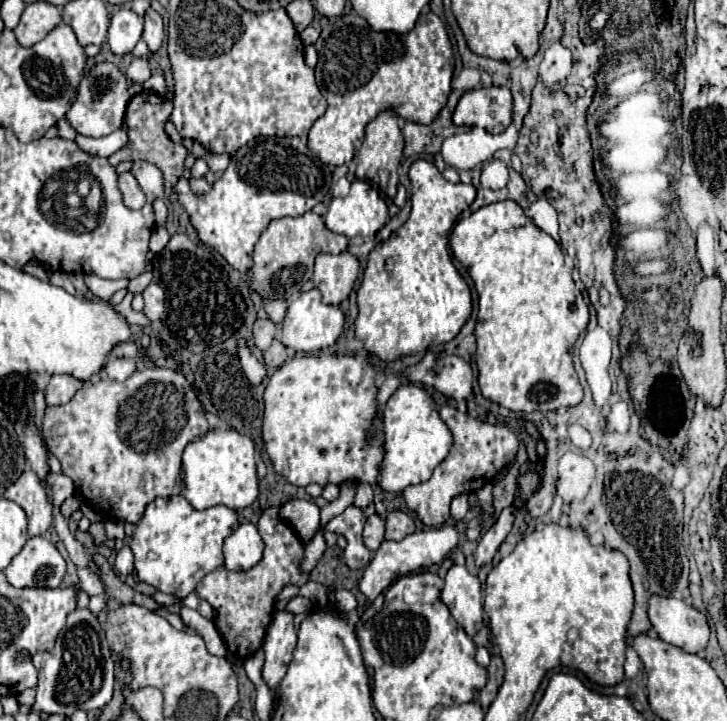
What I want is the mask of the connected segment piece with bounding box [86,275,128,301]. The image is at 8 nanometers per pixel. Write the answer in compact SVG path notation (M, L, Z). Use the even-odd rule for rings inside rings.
M86 275L86 285L92 291L92 295L100 297L100 299L110 299L118 289L124 289L128 285L126 279L116 279L116 281L108 281L108 279L100 279L96 275Z

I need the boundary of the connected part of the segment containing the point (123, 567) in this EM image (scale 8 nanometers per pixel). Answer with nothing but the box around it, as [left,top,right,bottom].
[114,547,134,577]

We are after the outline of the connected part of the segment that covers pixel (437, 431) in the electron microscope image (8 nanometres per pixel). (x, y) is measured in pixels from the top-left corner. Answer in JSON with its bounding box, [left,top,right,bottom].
[378,385,452,493]

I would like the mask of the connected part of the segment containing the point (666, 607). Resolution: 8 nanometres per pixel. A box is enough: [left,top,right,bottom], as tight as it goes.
[648,597,710,653]

